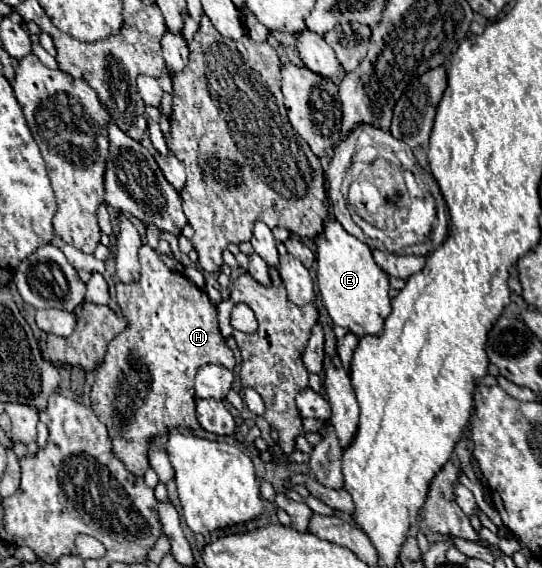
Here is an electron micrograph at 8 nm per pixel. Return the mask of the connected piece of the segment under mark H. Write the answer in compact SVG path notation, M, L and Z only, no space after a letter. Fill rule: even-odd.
M144 243L138 251L140 257L140 279L136 283L116 283L116 301L122 315L128 319L128 327L108 343L104 363L96 369L96 383L92 385L90 401L92 411L102 423L106 423L112 437L114 455L124 461L124 465L134 475L144 475L148 469L148 441L156 435L164 435L174 425L196 425L196 403L194 403L194 375L198 367L214 363L226 369L234 369L234 353L220 335L218 313L210 303L208 295L188 281L180 271L168 269L158 251Z

